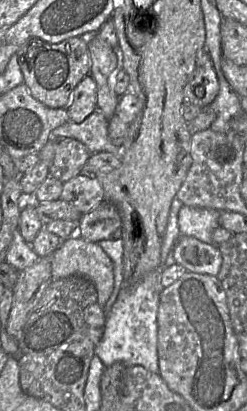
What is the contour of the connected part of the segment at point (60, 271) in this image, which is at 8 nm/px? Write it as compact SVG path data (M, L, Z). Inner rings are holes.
M76 234L63 240L51 254L52 279L81 275L95 286L99 305L104 309L114 289L114 264L111 258L94 242Z

